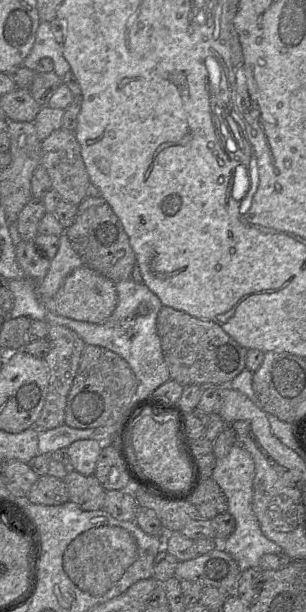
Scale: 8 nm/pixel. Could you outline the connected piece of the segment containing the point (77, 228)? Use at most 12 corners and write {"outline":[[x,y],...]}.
{"outline":[[103,197],[64,230],[83,265],[117,283],[136,256]]}

